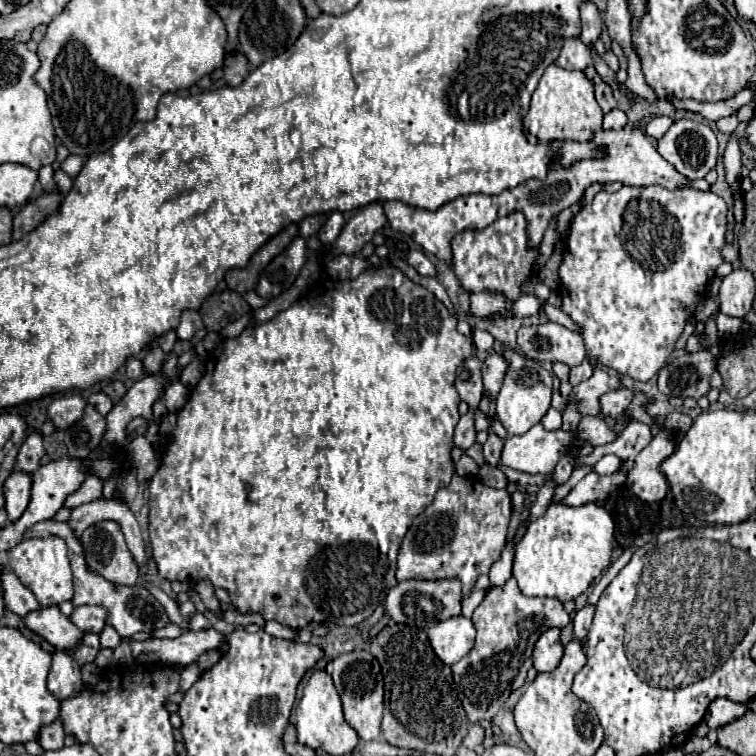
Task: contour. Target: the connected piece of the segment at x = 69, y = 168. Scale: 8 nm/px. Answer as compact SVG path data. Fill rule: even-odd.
M71 154L61 163L61 169L74 179L73 177L76 177L79 174L84 162L85 158Z

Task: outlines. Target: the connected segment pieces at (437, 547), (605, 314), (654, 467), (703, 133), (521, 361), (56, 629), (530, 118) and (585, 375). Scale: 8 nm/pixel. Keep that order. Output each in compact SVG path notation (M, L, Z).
M454 474L450 486L438 490L434 502L414 518L398 554L396 578L457 578L464 584L464 592L471 592L478 577L488 574L490 566L500 558L506 544L510 512L512 504L506 490L494 490L484 486L478 478Z
M622 186L614 194L598 192L590 204L582 206L582 210L572 220L570 234L568 234L566 248L564 248L564 258L560 264L560 282L562 282L560 284L560 298L562 298L562 310L582 328L582 338L584 338L588 356L598 358L598 362L602 366L612 368L618 374L626 374L634 380L646 382L658 374L658 370L666 362L668 354L674 350L676 340L684 332L686 322L694 314L698 302L704 298L708 282L714 278L716 268L724 262L722 248L726 244L726 212L728 212L726 202L712 192L698 192L698 190L690 190L690 188L668 190L662 186Z
M660 430L652 442L636 456L634 468L628 472L626 484L644 502L660 502L668 492L668 482L660 472L660 462L674 452L672 440Z
M678 120L658 140L658 152L680 174L684 174L688 180L694 180L694 178L704 178L716 166L718 142L716 142L716 134L712 132L712 128L708 124L694 122L694 120Z
M504 348L504 356L510 360L504 384L496 398L496 416L506 428L508 436L520 436L526 434L534 424L542 420L546 410L550 408L550 396L552 396L552 376L548 370L542 368L540 362L530 360L526 356L520 356L508 348Z
M58 606L34 610L32 614L26 614L22 620L32 632L40 634L56 650L72 650L82 638L82 632L70 622L70 618L66 618L58 610Z
M550 64L538 88L532 94L528 114L524 116L524 130L538 138L538 142L586 142L596 130L602 128L602 110L594 98L594 86L580 70L564 70Z
M584 360L582 364L578 364L578 366L574 366L574 368L570 370L570 384L576 386L576 384L580 384L582 380L588 380L588 378L592 376L592 372L594 372L592 364L590 364L588 360Z

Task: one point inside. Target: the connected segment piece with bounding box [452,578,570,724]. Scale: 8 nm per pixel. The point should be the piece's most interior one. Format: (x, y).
(508, 623)

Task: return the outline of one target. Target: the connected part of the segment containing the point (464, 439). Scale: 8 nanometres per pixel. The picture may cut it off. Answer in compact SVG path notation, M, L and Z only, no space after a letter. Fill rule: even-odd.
M470 408L468 414L464 414L456 426L454 434L454 444L462 450L470 448L476 442L476 430L474 430L474 410Z

